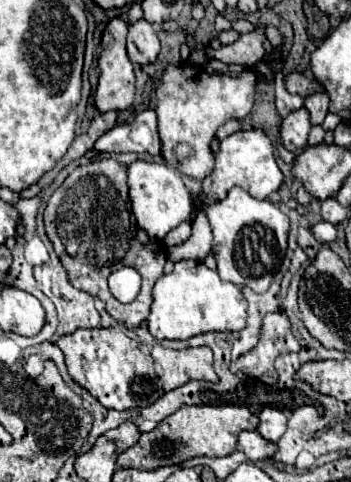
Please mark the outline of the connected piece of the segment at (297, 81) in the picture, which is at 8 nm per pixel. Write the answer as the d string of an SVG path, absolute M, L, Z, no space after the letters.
M292 72L290 76L286 76L284 84L286 84L286 90L290 94L298 94L302 98L308 98L316 92L326 92L326 88L318 80L308 80L306 76L302 76L298 72Z

